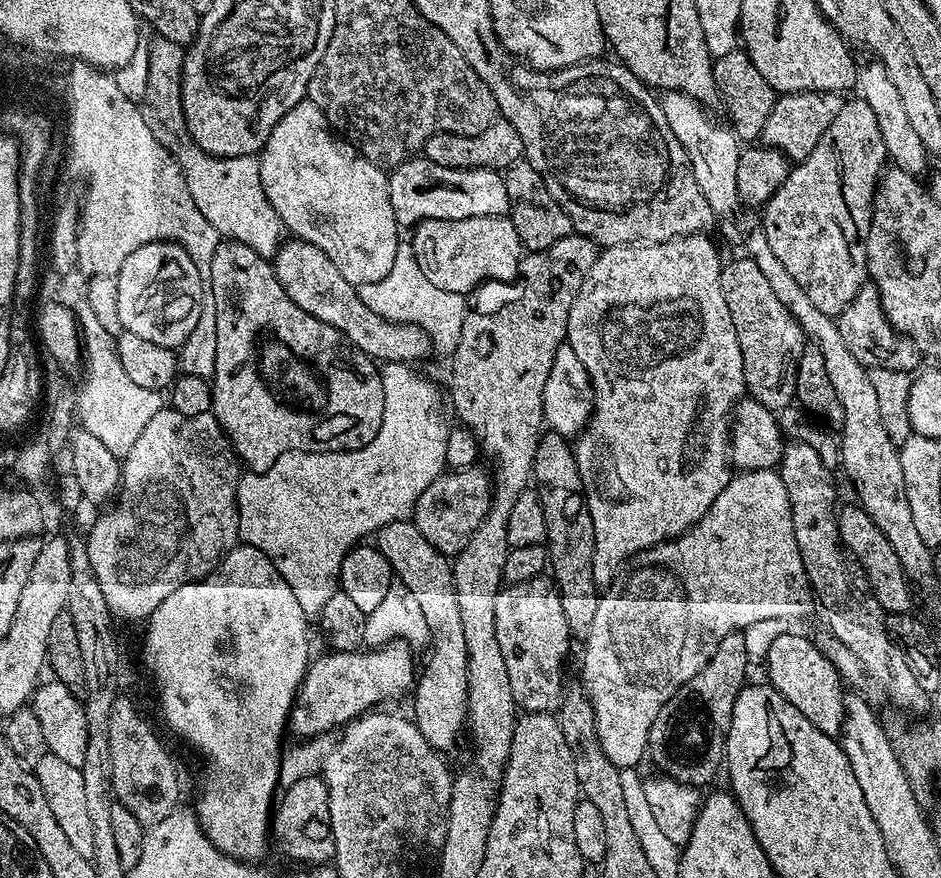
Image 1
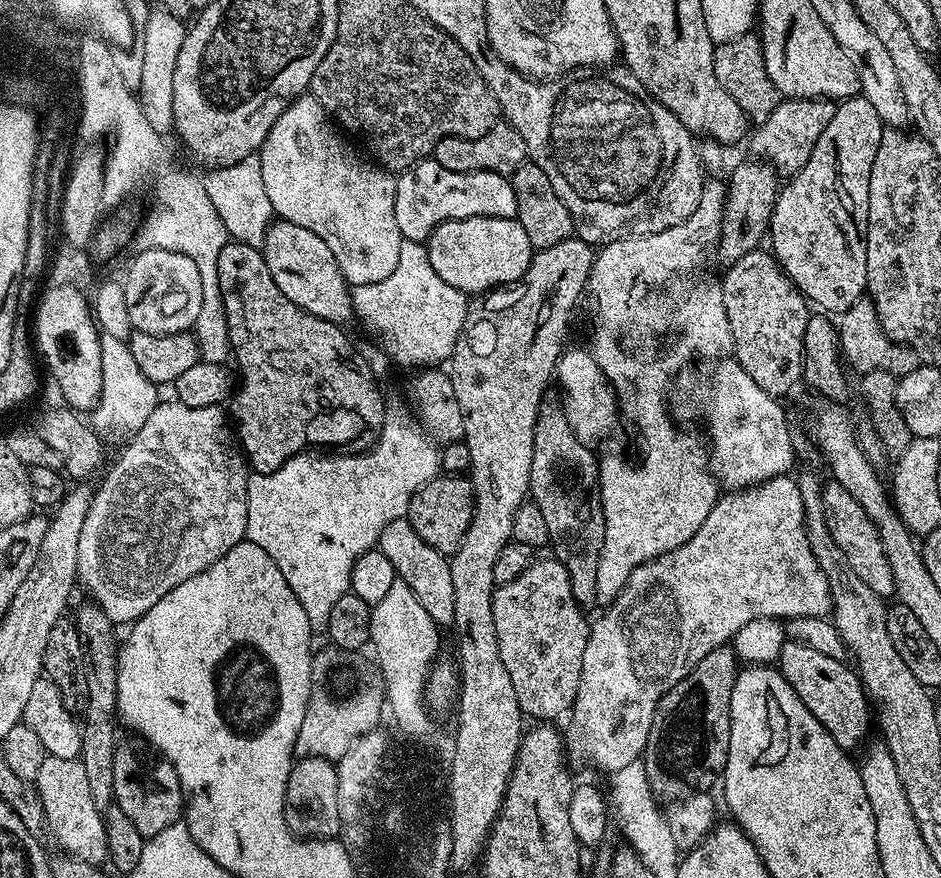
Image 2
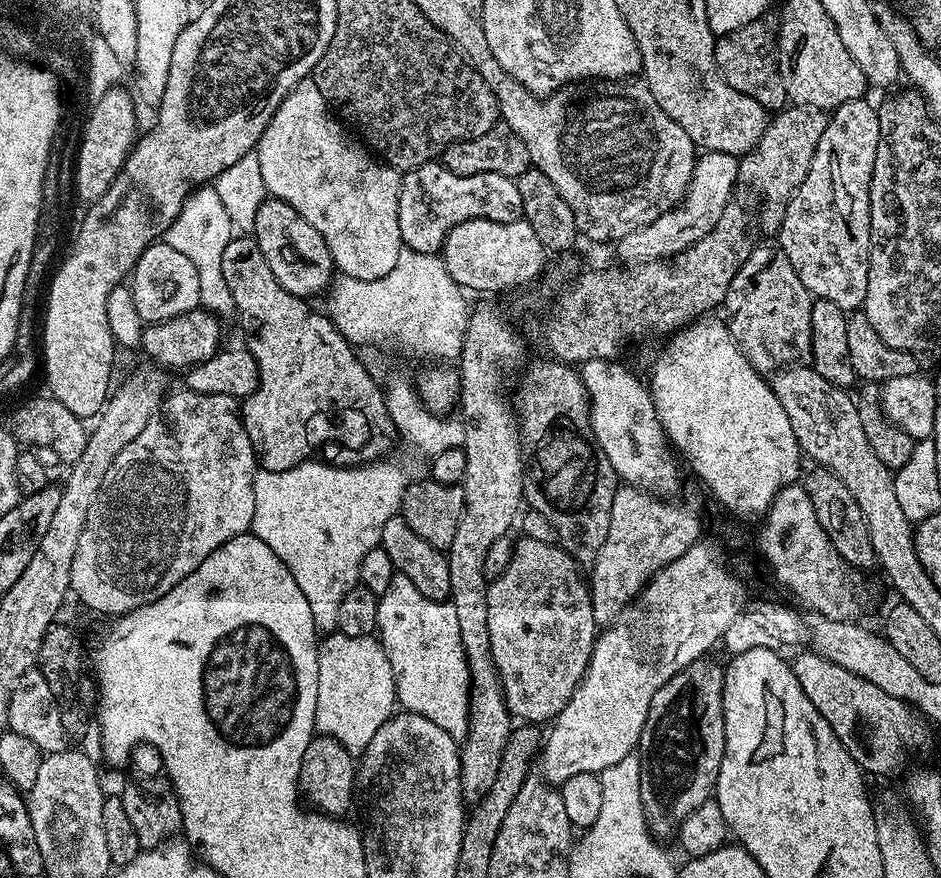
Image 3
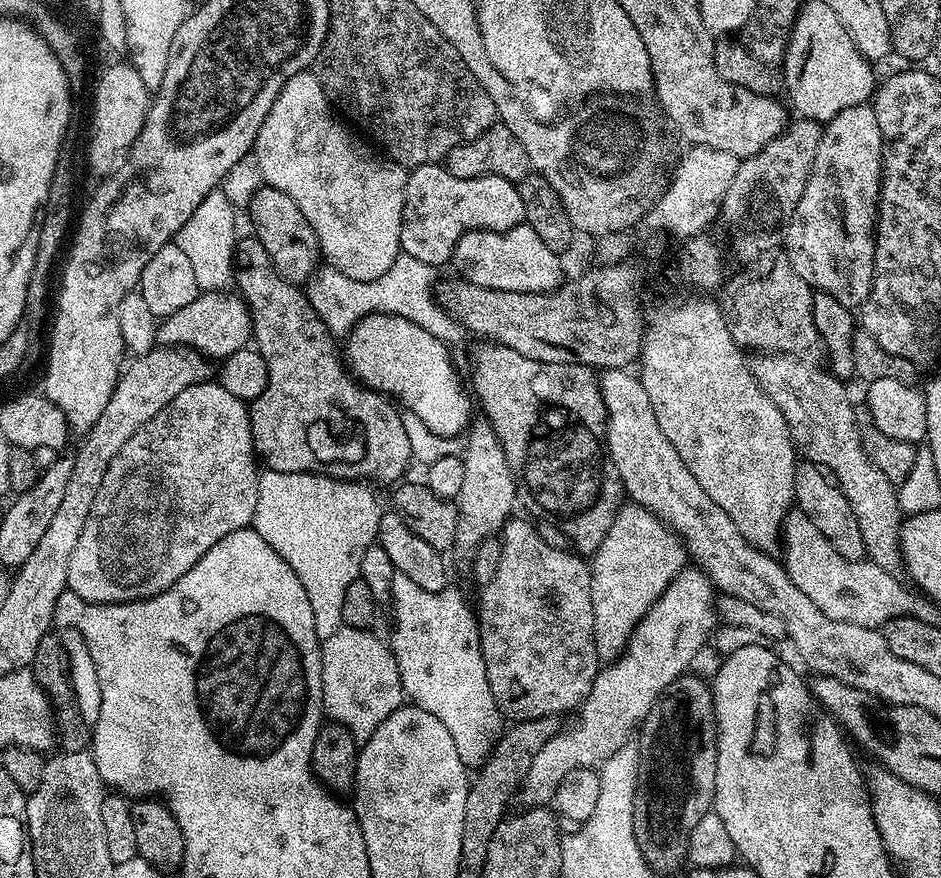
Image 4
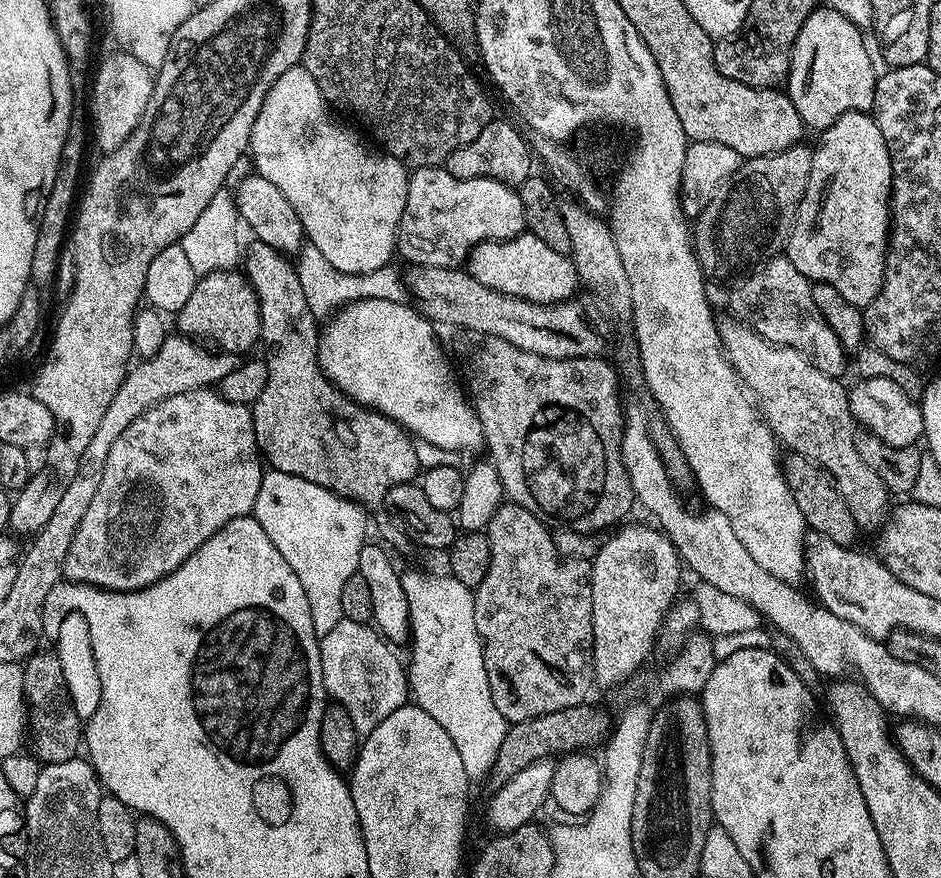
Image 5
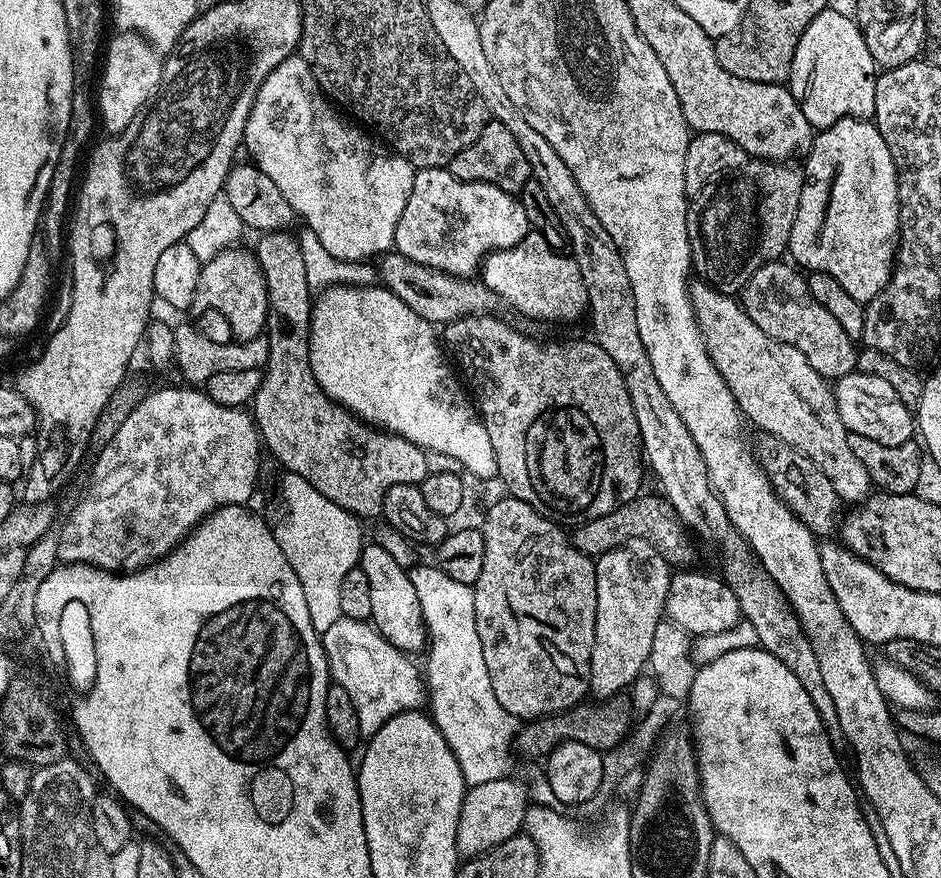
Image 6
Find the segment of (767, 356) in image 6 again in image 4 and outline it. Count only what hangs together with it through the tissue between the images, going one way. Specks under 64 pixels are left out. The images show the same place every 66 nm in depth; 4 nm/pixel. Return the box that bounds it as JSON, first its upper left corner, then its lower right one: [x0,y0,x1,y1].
[758,358,904,573]

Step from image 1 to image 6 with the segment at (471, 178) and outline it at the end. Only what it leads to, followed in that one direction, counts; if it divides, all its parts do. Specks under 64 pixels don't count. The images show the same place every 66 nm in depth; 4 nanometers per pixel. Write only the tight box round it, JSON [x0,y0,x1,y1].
[394,167,529,277]

